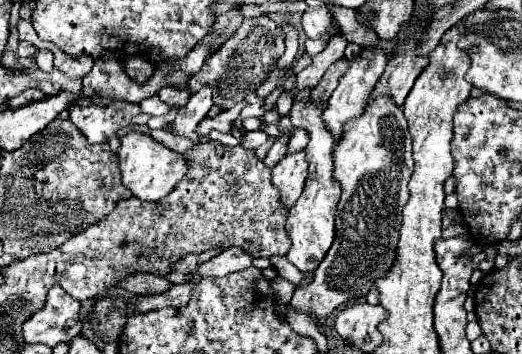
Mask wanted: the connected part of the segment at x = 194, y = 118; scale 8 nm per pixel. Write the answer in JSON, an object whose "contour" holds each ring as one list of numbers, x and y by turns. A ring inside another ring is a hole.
{"contour":[[200,88,194,96,190,96,188,104,178,110,176,120,172,122,172,134,190,138,196,144,204,142,204,136,196,134,196,128,210,108,212,108,212,90]]}

